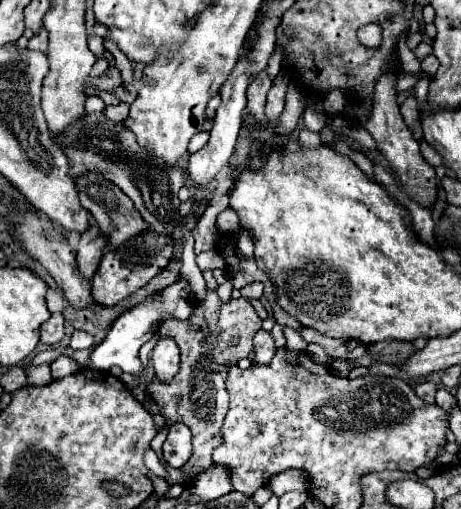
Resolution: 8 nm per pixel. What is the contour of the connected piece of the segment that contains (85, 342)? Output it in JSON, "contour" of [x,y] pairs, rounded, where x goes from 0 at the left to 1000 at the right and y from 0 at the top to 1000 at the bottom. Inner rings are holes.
{"contour":[[[165,648],[156,656],[156,668],[152,668],[152,684],[156,688],[182,688],[182,684],[195,684],[200,676],[204,676],[204,664],[195,656],[174,652],[174,648]]]}

